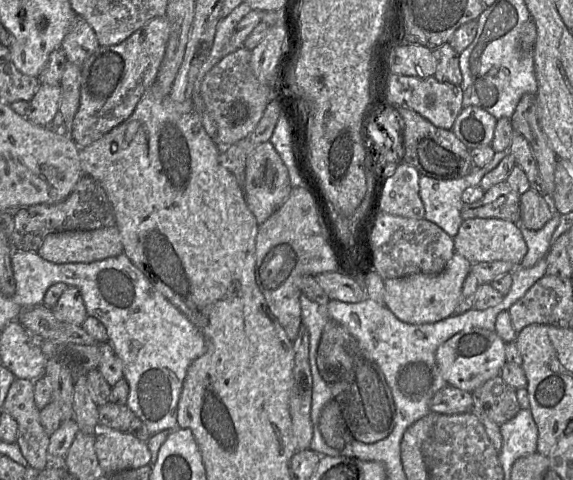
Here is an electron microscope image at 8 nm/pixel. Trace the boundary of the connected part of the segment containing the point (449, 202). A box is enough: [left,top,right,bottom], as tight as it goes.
[419,152,508,238]

